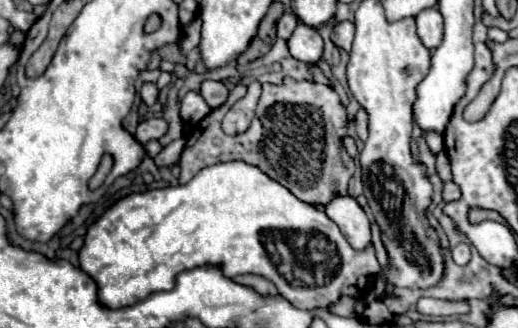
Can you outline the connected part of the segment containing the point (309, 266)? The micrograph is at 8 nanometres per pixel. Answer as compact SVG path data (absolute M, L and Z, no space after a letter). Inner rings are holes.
M229 161L229 163L205 167L187 185L173 185L173 187L153 189L153 191L145 191L145 193L131 193L131 195L119 199L109 209L105 209L105 213L97 221L93 221L87 227L85 241L79 251L79 267L85 273L91 273L91 277L95 277L95 281L99 281L99 303L111 305L111 309L119 309L119 305L131 305L131 301L139 301L139 297L147 297L147 293L155 293L155 289L171 289L171 285L175 285L175 273L183 273L183 269L195 269L195 265L223 265L223 273L227 273L227 277L235 277L235 275L243 275L243 273L263 275L269 281L273 281L277 285L277 289L281 291L281 295L297 309L327 307L329 303L337 301L341 295L351 295L351 297L363 299L363 295L367 295L367 291L371 287L371 279L381 271L379 263L375 259L373 247L367 247L361 253L353 251L351 245L347 243L347 239L343 237L343 233L339 231L339 227L325 215L323 209L299 201L285 187L281 187L279 183L269 179L263 171L259 171L257 167L243 163L243 161Z

